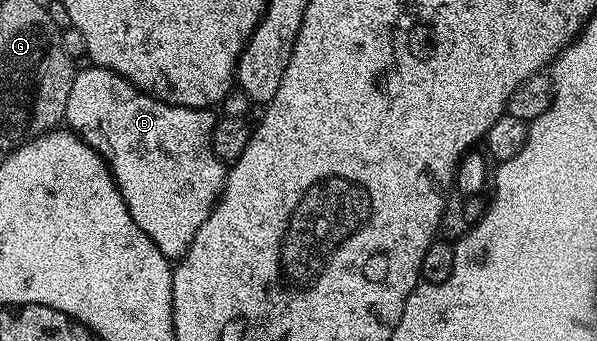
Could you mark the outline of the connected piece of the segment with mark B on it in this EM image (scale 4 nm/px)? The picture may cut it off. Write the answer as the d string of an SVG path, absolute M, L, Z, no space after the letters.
M88 65L85 71L77 70L70 85L70 97L66 101L64 123L104 156L112 170L112 178L130 209L134 225L138 225L138 229L142 229L142 233L146 233L146 237L158 245L168 260L179 261L190 249L198 229L202 229L210 217L224 189L226 165L212 148L214 115L208 109L170 105L152 95L133 91L129 79L123 79L105 67Z

